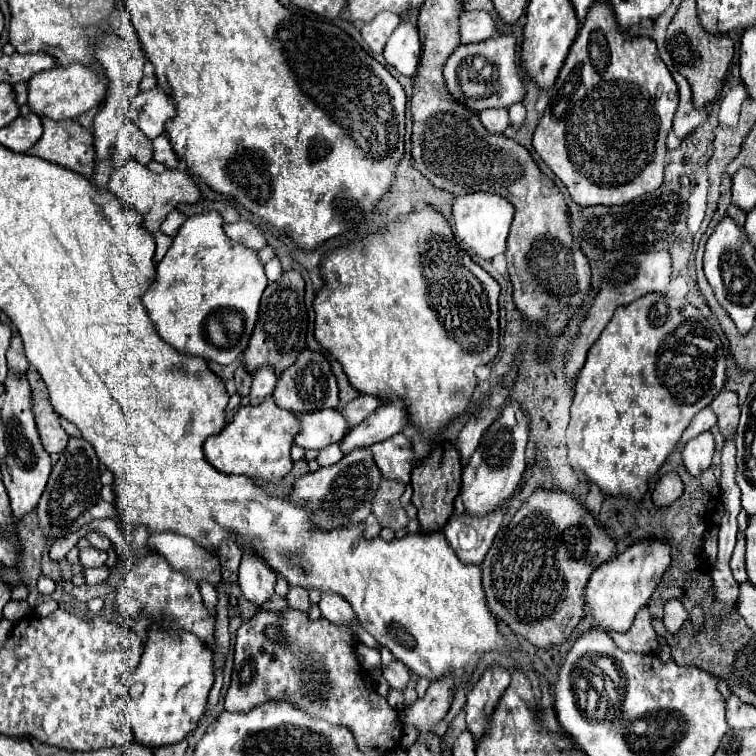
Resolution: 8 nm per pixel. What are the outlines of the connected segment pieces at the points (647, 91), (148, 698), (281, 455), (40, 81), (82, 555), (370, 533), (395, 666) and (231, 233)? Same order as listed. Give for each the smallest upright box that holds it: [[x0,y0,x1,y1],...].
[[533,3,677,205],[127,627,213,747],[205,397,299,481],[29,61,109,121],[79,547,107,567],[363,515,381,539],[381,661,409,689],[225,221,267,249]]

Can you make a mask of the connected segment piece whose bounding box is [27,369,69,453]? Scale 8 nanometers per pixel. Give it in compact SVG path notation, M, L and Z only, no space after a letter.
M35 369L27 371L27 381L31 385L31 399L33 399L35 423L37 423L37 431L39 431L43 449L47 453L61 453L67 447L69 435L59 425L57 411L53 409L53 405L49 401L49 391L47 391L41 375Z

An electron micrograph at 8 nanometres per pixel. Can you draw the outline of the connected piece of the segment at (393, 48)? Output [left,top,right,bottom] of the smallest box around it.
[383,21,421,77]

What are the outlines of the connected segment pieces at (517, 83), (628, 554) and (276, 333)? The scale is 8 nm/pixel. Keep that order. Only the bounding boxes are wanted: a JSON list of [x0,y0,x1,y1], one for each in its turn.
[[443,35,525,113],[585,541,671,633],[245,271,307,373]]

